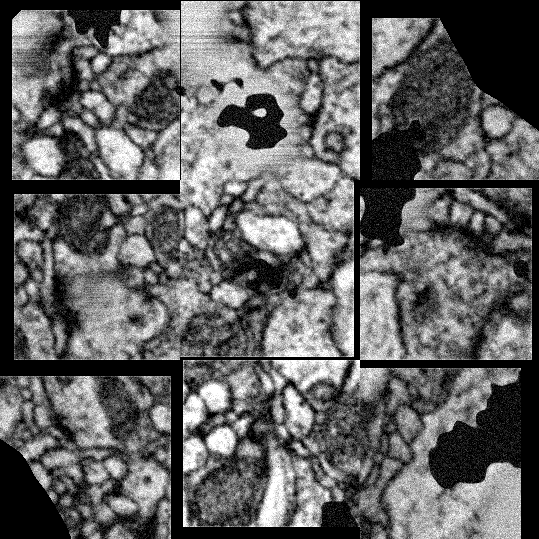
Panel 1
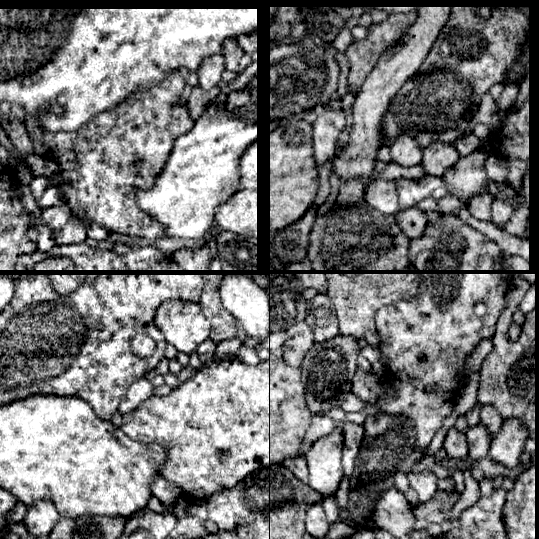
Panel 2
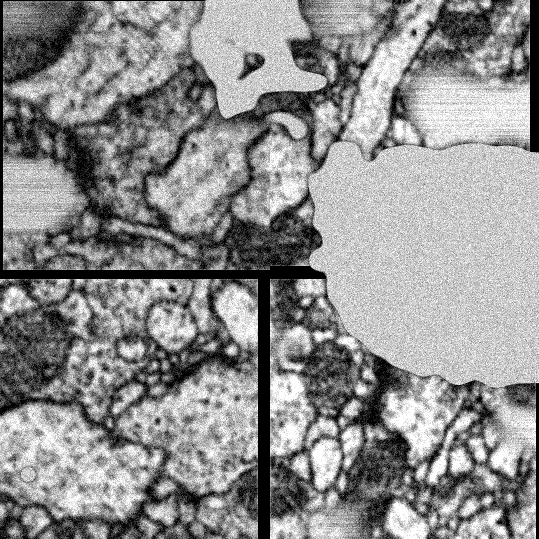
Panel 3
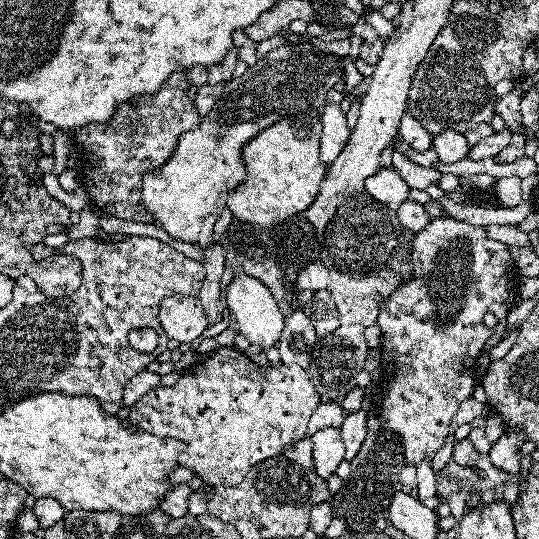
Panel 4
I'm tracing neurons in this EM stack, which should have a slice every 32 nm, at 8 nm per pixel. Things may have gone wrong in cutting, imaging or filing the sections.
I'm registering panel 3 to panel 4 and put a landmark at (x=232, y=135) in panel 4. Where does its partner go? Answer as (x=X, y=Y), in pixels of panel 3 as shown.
(x=234, y=136)

